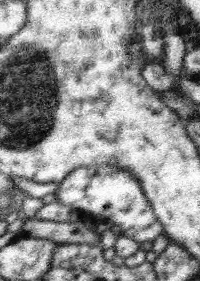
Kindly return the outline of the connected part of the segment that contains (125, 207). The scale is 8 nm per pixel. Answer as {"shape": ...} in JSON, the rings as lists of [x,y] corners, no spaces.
{"shape":[[[113,161],[101,167],[72,169],[70,175],[58,183],[54,195],[59,203],[72,206],[79,213],[90,213],[96,224],[108,219],[113,221],[125,237],[139,243],[154,241],[163,234],[163,226],[155,217],[140,181],[129,170],[119,169]]]}

